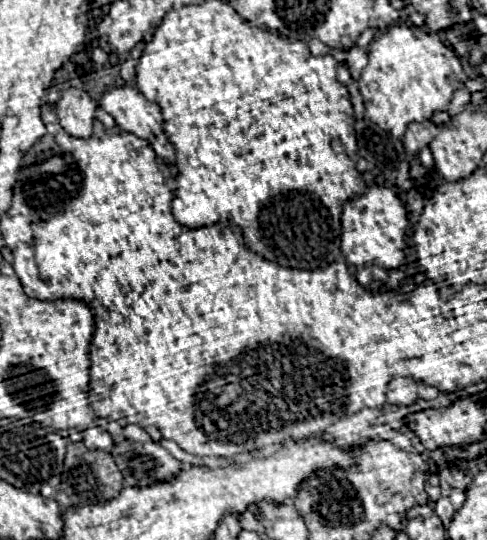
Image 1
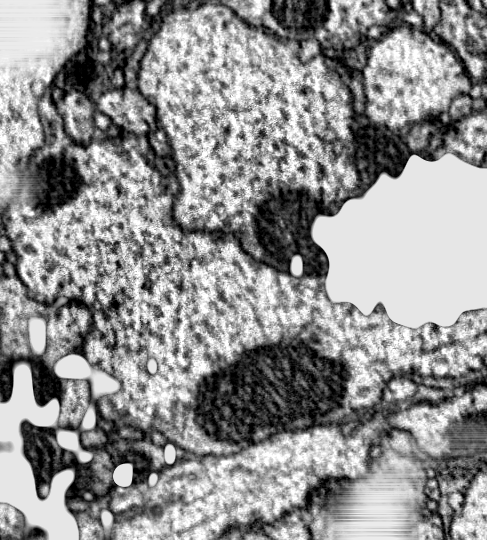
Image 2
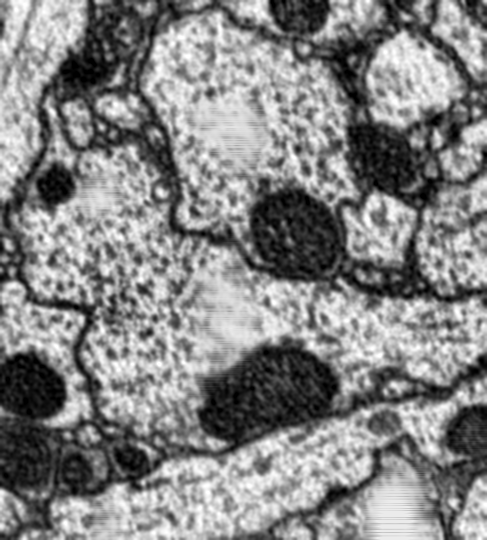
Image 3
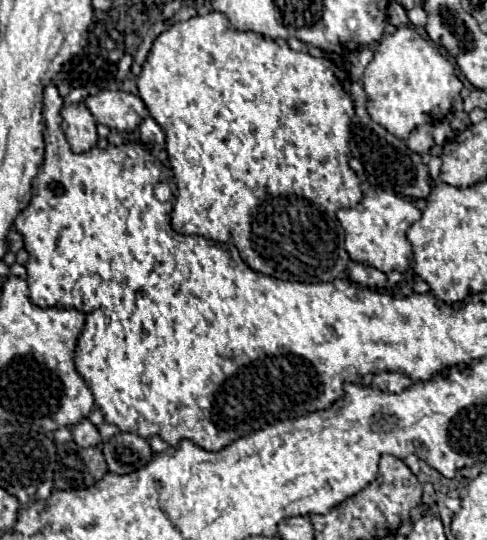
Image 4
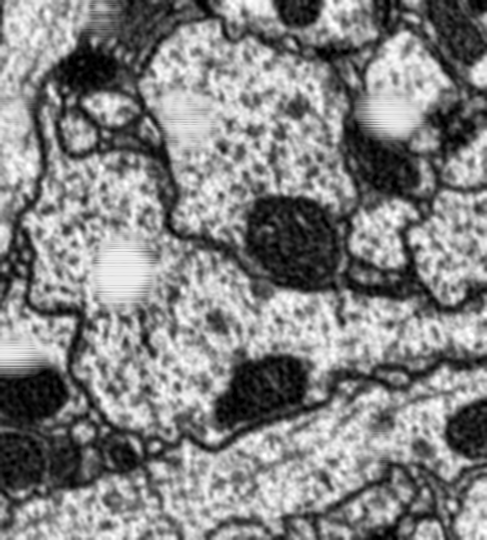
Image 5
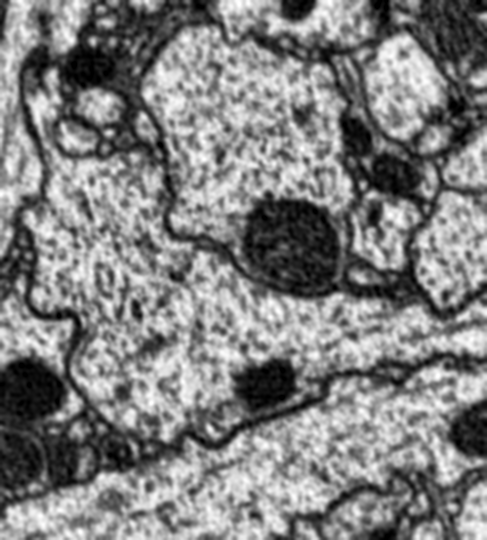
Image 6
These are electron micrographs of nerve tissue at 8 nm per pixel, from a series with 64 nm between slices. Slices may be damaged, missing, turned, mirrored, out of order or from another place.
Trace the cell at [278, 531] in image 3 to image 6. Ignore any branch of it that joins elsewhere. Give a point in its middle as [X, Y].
[306, 536]

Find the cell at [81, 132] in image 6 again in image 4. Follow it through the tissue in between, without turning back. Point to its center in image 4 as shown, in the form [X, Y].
[80, 129]

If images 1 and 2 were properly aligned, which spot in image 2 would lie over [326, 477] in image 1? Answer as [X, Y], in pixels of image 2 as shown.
[326, 477]

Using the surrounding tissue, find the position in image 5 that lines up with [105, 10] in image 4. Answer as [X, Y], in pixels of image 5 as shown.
[105, 10]

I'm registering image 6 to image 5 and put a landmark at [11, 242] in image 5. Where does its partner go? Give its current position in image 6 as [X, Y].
[11, 242]

